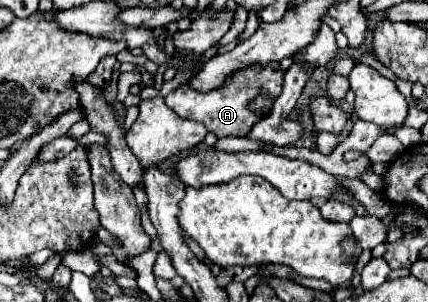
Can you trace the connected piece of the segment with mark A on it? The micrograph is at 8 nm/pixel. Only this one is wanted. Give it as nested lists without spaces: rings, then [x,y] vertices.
[[[269,62],[269,64],[255,64],[255,66],[245,66],[241,70],[235,70],[231,74],[231,78],[227,82],[223,82],[223,86],[209,90],[209,92],[197,92],[189,86],[189,80],[185,80],[173,94],[169,94],[165,98],[165,104],[179,114],[179,118],[185,120],[197,120],[203,122],[207,132],[213,132],[217,138],[223,136],[239,136],[245,138],[249,134],[249,130],[261,122],[261,118],[265,118],[267,114],[261,114],[259,110],[251,110],[249,106],[253,104],[253,98],[257,98],[257,94],[265,94],[269,98],[277,98],[281,94],[281,86],[283,86],[283,70],[279,66],[279,62]]]

